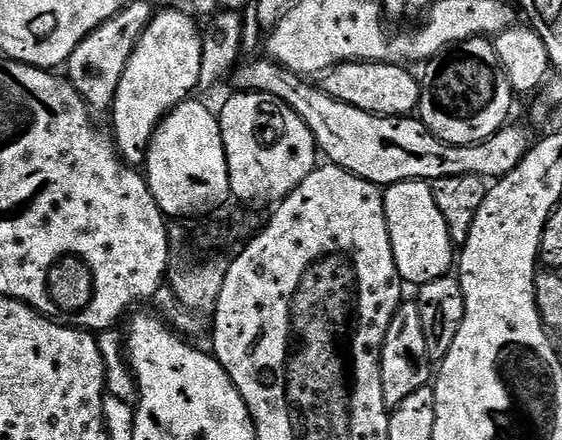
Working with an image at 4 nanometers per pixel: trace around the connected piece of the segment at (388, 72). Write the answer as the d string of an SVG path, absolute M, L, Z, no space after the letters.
M341 63L321 76L320 86L336 101L364 109L364 113L410 117L417 112L422 99L422 84L410 71L413 70L396 63Z

